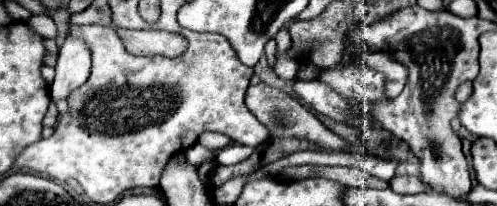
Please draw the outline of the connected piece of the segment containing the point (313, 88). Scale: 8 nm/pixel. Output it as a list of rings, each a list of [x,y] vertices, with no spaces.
[[[296,80],[294,92],[302,102],[310,104],[316,112],[330,116],[338,122],[344,122],[344,116],[356,116],[356,110],[348,106],[348,102],[334,92],[328,84],[320,80]]]

